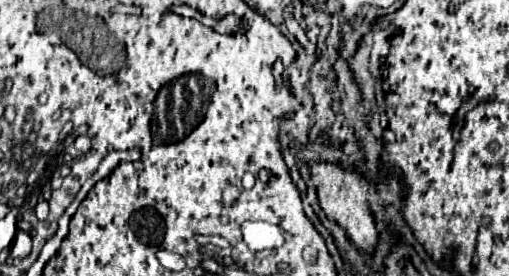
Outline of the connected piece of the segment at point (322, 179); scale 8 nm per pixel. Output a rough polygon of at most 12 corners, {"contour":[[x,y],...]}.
{"contour":[[310,162],[320,208],[360,250],[378,240],[370,186],[340,164]]}

